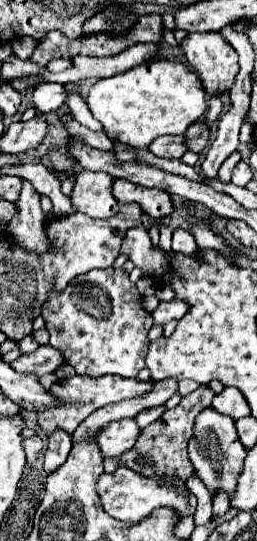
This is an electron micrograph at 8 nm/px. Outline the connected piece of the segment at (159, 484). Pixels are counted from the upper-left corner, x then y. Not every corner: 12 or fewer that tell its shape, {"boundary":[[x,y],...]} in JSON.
{"boundary":[[119,466],[99,478],[105,512],[141,522],[155,508],[197,508],[181,478],[149,478]]}

